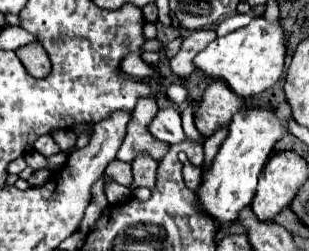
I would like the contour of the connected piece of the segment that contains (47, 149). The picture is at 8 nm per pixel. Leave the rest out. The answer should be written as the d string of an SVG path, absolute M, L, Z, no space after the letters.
M42 135L42 137L38 139L38 143L34 145L34 149L36 149L38 153L42 153L42 155L54 155L54 153L60 151L60 149L56 147L56 143L52 141L52 135Z

